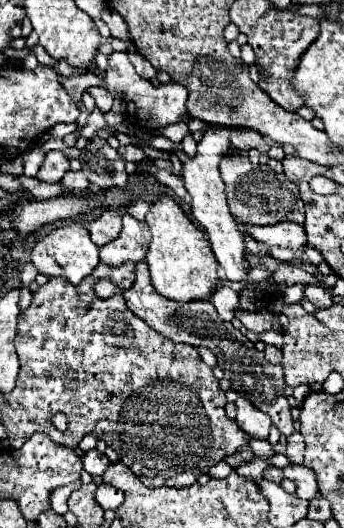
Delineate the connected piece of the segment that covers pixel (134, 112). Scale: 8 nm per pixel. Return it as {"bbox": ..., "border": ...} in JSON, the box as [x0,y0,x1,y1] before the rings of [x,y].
{"bbox":[105,53,187,135],"border":[[[111,53],[109,57],[109,67],[105,71],[105,83],[107,89],[113,97],[125,101],[125,109],[127,109],[127,121],[147,133],[159,135],[163,127],[181,121],[181,117],[187,113],[185,109],[185,101],[187,101],[187,89],[175,81],[165,83],[155,87],[151,81],[141,79],[135,71],[135,67],[129,63],[127,53]]]}

